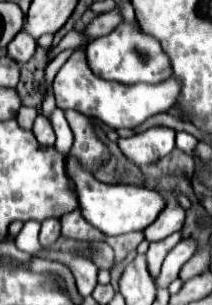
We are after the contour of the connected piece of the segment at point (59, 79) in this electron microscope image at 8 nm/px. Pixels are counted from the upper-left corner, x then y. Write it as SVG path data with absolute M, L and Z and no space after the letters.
M76 51L72 55L72 59L68 59L62 65L52 87L54 87L56 105L60 109L74 109L74 111L80 111L88 117L96 117L102 123L110 125L112 129L120 129L120 127L132 129L132 127L140 125L142 121L146 121L148 117L168 111L176 103L176 99L182 91L182 81L180 79L168 79L168 81L162 81L156 85L108 83L108 81L102 81L100 77L96 77L86 63L86 55L82 51Z

